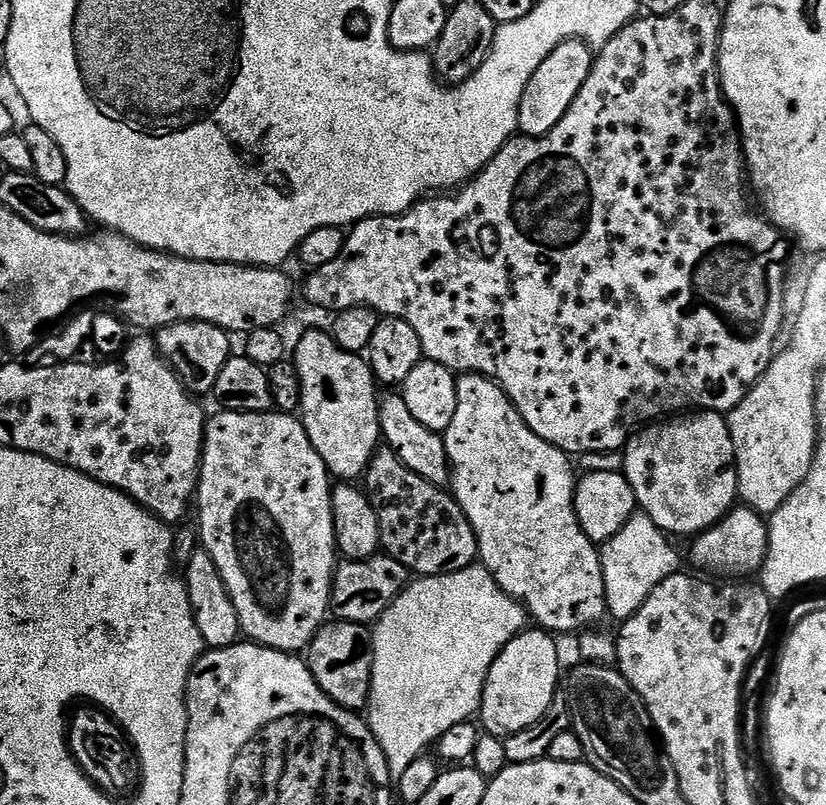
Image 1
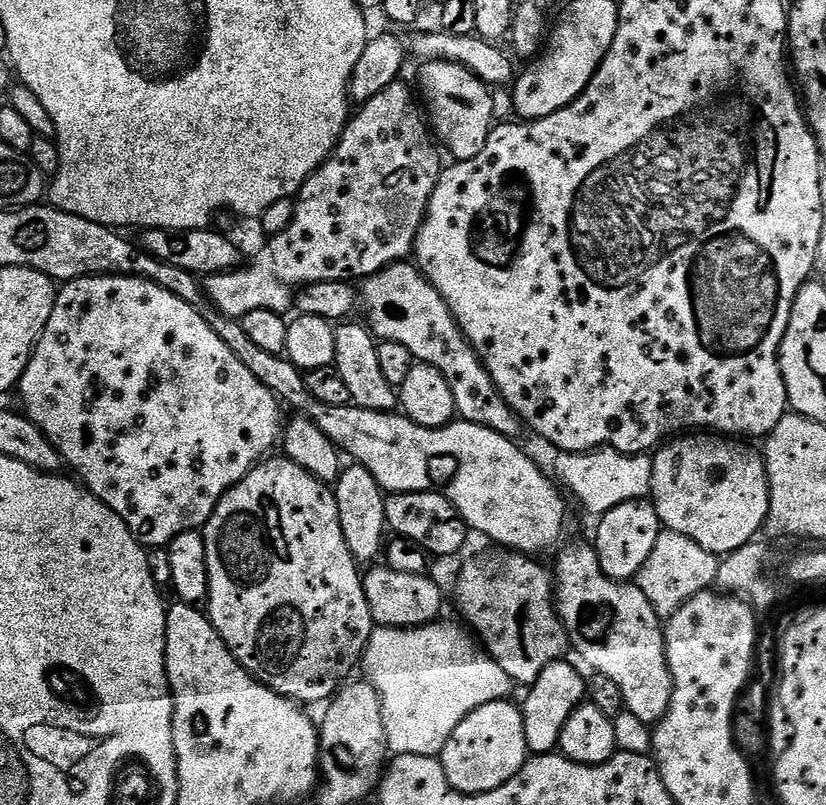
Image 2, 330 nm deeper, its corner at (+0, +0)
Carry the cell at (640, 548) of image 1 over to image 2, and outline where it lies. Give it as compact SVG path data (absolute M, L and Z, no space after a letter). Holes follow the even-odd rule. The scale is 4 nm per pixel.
M661 529L650 558L636 577L636 585L646 594L662 620L667 620L697 593L709 589L716 580L719 557L676 531Z

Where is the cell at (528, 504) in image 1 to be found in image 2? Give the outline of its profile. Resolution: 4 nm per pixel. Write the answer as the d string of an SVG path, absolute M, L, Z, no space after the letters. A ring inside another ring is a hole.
M591 543L576 544L573 548L559 549L560 557L556 560L556 568L554 567L554 595L556 598L556 608L560 612L560 621L564 623L564 628L568 632L568 638L571 647L576 648L576 652L589 664L595 675L610 678L618 686L618 690L622 690L622 698L627 712L634 714L634 718L642 718L642 722L646 722L650 726L660 723L660 719L668 713L668 707L672 702L672 675L668 669L668 659L666 658L666 646L664 645L664 628L662 627L662 619L656 613L654 606L651 605L646 598L646 594L637 587L635 583L625 582L623 580L612 580L602 570L602 566L598 562L598 554L595 547Z

